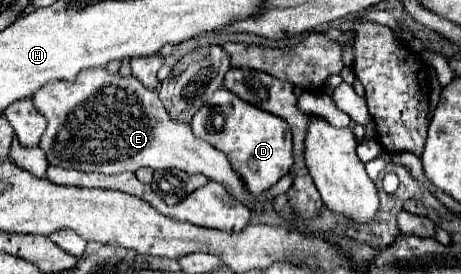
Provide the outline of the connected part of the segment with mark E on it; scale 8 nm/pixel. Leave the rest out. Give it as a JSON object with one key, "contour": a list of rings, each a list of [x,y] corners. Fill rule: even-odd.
{"contour":[[[86,68],[86,72],[80,72],[74,82],[56,80],[54,84],[46,84],[46,88],[40,88],[34,94],[32,102],[48,122],[40,140],[40,148],[44,150],[48,162],[54,166],[76,168],[82,172],[102,172],[102,174],[118,174],[126,170],[136,172],[138,168],[152,168],[152,170],[178,168],[188,174],[204,174],[206,178],[224,184],[226,190],[236,200],[238,198],[244,200],[244,204],[248,204],[252,210],[260,200],[246,192],[242,178],[238,176],[238,172],[234,172],[234,166],[230,164],[230,160],[226,160],[224,152],[218,152],[212,144],[206,144],[206,140],[198,140],[192,134],[190,124],[172,120],[162,100],[158,98],[158,90],[142,86],[134,76],[120,76],[118,72],[114,74],[108,68]]]}

